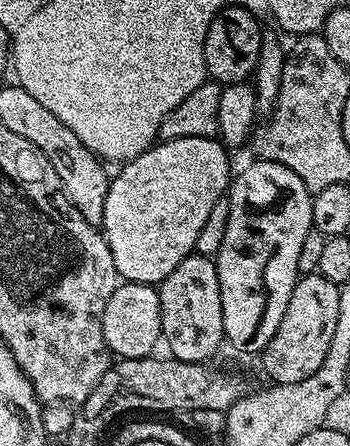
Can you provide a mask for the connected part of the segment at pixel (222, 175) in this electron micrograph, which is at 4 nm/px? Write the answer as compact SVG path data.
M216 137L211 138L184 138L183 140L167 140L166 142L158 141L156 144L144 150L137 158L124 163L120 167L118 174L112 175L109 183L109 191L107 192L107 200L103 204L103 216L101 217L99 226L105 235L105 243L111 248L111 260L115 260L115 268L117 269L118 279L126 282L143 282L146 284L160 284L167 276L171 276L171 272L175 272L175 267L179 265L183 259L197 249L197 237L200 230L203 229L203 223L207 220L207 216L211 213L211 208L215 208L215 204L221 198L226 197L231 181L231 173L229 174L229 154L230 151L222 146Z

